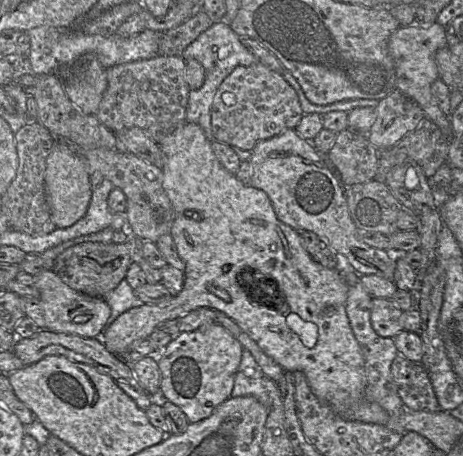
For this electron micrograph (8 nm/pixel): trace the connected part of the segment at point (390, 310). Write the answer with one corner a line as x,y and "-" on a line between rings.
373,298
371,304
371,324
381,337
394,338
403,331
400,317
403,311
390,299

